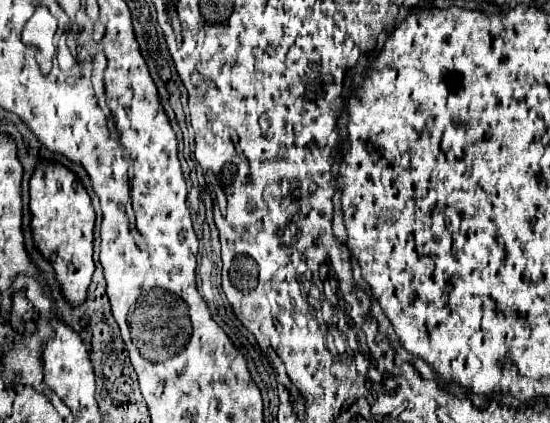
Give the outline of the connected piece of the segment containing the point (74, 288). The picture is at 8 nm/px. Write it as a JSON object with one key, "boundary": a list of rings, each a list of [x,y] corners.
{"boundary":[[[40,161],[30,179],[30,211],[34,243],[40,249],[40,253],[52,261],[64,297],[72,305],[84,303],[86,289],[94,273],[94,209],[84,183],[76,177],[76,173],[72,173],[62,163]]]}

